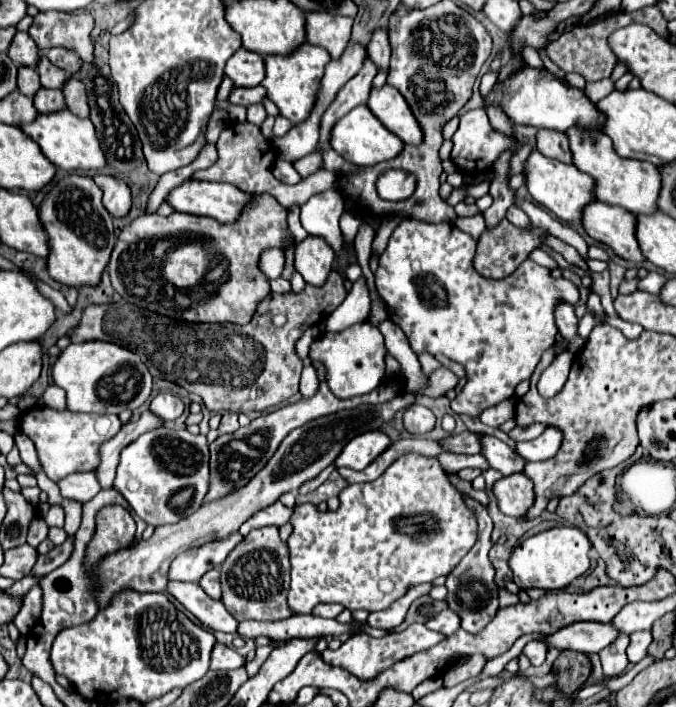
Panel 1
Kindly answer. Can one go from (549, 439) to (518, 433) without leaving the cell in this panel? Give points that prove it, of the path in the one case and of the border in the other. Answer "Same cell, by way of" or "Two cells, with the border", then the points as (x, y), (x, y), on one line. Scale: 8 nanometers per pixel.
Two cells, with the border (517, 444), (536, 439), (545, 431), (547, 425)

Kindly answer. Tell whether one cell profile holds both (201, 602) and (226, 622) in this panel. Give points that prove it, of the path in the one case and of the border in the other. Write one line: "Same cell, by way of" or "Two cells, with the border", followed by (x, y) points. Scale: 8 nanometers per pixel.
Same cell, by way of (210, 618)

